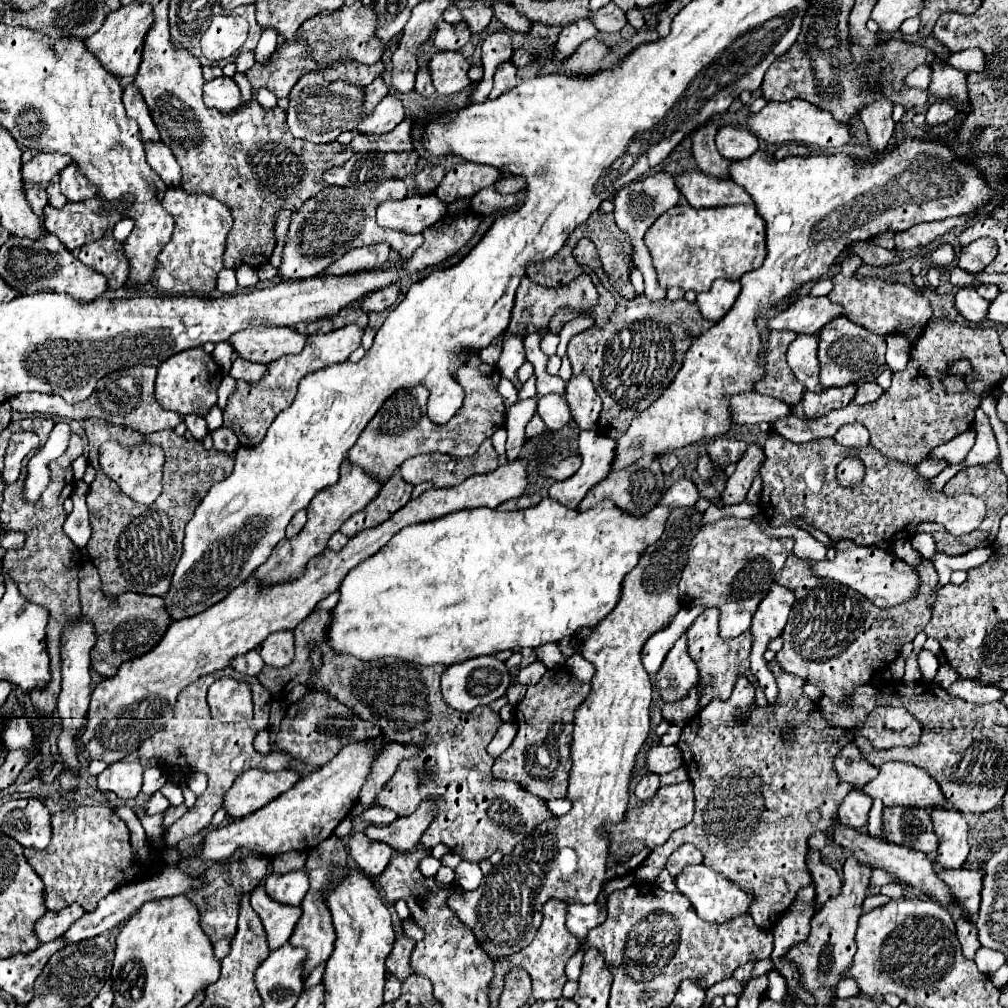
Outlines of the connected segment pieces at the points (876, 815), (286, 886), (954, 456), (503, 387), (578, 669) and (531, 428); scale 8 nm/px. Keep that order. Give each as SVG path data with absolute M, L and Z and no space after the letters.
M874 799L874 805L870 809L870 819L868 819L868 833L870 835L876 835L876 837L882 837L880 833L880 821L882 821L882 801L880 799Z
M306 871L286 873L286 875L268 875L264 881L266 893L282 905L300 905L308 893L308 875Z
M966 431L958 437L954 437L952 441L940 445L940 447L934 447L932 449L932 457L938 457L938 459L946 459L946 467L954 467L954 465L960 465L966 455L970 453L972 445L974 445L974 437L976 433L974 431Z
M502 377L498 385L498 392L502 395L503 403L506 407L504 416L504 419L506 419L506 411L508 407L510 407L510 405L513 405L518 400L517 390L511 381Z
M575 653L567 660L567 668L571 669L572 675L579 681L590 683L595 673L595 667L586 661L580 653Z
M536 411L534 417L532 417L531 421L527 424L527 439L540 435L545 430L546 426Z

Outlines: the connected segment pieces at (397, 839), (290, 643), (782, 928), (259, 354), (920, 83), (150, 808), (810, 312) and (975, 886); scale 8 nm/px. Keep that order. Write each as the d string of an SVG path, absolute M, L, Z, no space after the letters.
M422 803L410 817L398 817L390 825L368 825L364 833L374 841L390 845L397 852L409 852L419 843L434 813L436 809L432 803Z
M278 631L268 635L256 649L268 667L282 669L294 659L294 635L292 631Z
M814 883L808 887L802 887L792 901L790 909L784 913L784 917L774 925L772 935L774 935L774 951L772 951L772 961L774 967L788 979L788 983L798 983L798 971L794 965L784 961L782 957L786 955L786 949L790 945L800 943L808 937L810 933L810 919L814 915L814 899L816 899L816 887Z
M250 327L242 333L234 333L230 343L234 351L252 363L270 363L282 355L300 353L308 335L302 335L290 327Z
M920 65L904 77L904 85L906 87L916 87L916 89L928 89L930 77L932 77L932 69L928 65Z
M156 791L152 797L150 797L150 801L146 803L146 813L148 815L154 815L154 813L160 813L160 811L166 811L166 809L170 806L169 801L160 793L160 791Z
M802 297L778 317L768 321L774 331L794 331L794 333L818 333L822 325L832 321L844 309L834 305L828 297Z
M936 869L936 871L942 877L942 881L948 883L948 887L952 889L952 895L958 901L960 909L968 911L970 915L978 915L984 873L970 869Z

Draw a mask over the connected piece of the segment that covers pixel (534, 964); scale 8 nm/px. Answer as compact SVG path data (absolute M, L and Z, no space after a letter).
M548 899L542 907L542 915L544 915L542 925L540 925L534 941L526 949L512 953L508 957L496 957L494 959L494 979L490 981L490 987L488 987L490 1005L498 1003L498 993L502 991L502 973L506 973L506 969L510 969L510 965L522 965L522 969L526 969L532 977L532 995L530 995L526 1005L536 1003L536 1001L548 1001L548 999L562 997L562 987L568 981L564 967L566 967L568 959L578 951L578 941L564 927L564 915L566 915L566 903L564 901Z

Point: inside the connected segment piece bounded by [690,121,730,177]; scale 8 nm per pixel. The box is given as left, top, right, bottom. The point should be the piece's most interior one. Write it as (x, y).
(707, 157)

